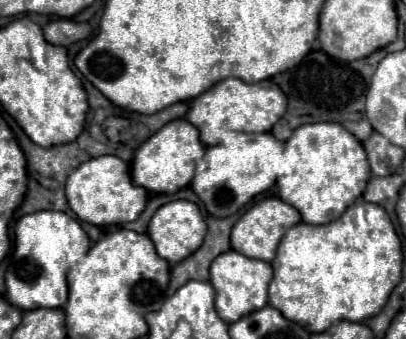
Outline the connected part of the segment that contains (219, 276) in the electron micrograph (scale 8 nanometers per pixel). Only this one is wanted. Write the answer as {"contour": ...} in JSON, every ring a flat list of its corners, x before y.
{"contour":[[233,249,215,257,215,261,211,263,211,285,217,291,215,307,217,307,219,317,227,323,235,323,241,317,265,307,267,287,269,287,271,277,273,277,273,269,269,263,259,261,259,259,249,259]]}

